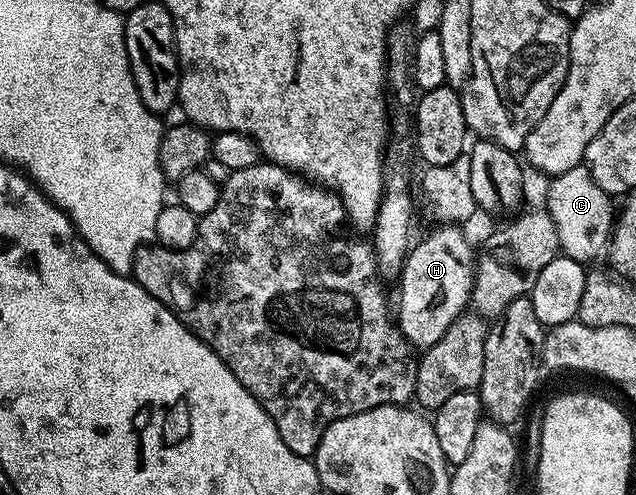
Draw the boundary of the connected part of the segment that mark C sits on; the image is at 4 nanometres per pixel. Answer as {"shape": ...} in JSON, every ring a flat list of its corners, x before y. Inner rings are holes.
{"shape":[[583,164,570,168,569,172,555,175,549,182,551,184,544,206,554,220,561,253,585,264,591,263,590,260,599,255,601,257,611,239,616,218,611,195,594,182,588,167]]}

